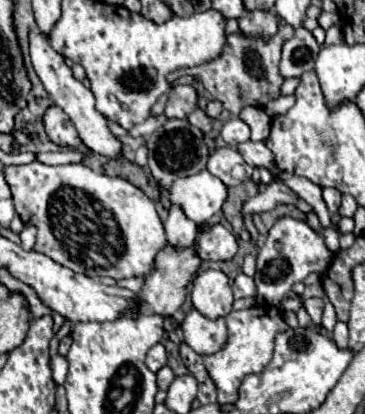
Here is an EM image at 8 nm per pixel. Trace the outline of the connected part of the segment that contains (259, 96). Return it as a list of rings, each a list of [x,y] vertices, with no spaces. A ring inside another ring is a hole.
[[[281,22],[279,32],[273,34],[271,38],[267,38],[267,40],[263,40],[259,36],[247,36],[243,32],[229,34],[227,44],[223,48],[223,54],[219,58],[215,58],[215,60],[211,60],[209,64],[203,64],[203,66],[175,70],[175,72],[171,72],[167,76],[167,82],[173,84],[177,78],[187,76],[187,74],[197,76],[203,82],[205,90],[213,98],[223,100],[223,106],[233,116],[237,116],[245,104],[263,108],[263,104],[267,104],[267,100],[279,98],[279,86],[283,84],[283,76],[279,76],[277,64],[279,64],[283,40],[287,40],[291,36],[293,36],[293,28],[289,24],[285,24],[285,22]]]

